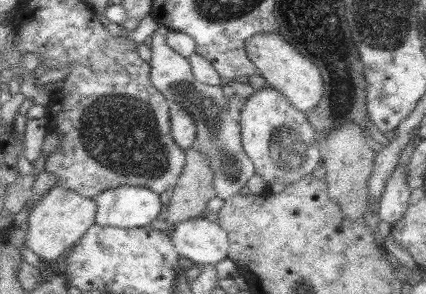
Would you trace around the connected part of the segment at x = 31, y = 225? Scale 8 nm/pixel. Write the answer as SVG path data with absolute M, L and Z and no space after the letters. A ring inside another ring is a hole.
M51 186L41 197L41 201L31 208L24 244L46 263L55 262L85 235L95 224L97 204L92 198L79 195L63 186Z

